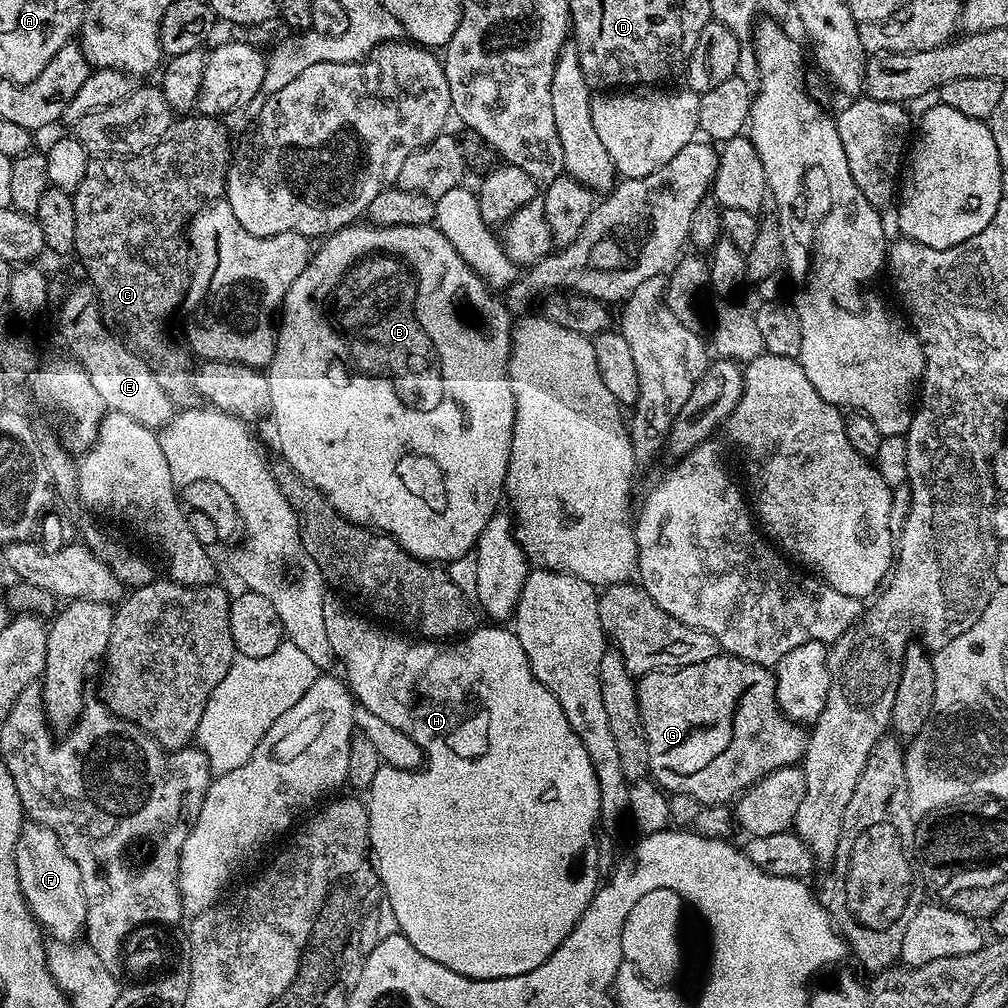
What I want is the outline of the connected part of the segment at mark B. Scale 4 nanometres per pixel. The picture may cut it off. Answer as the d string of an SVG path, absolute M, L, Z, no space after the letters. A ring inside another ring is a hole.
M357 222L338 229L321 244L324 245L311 253L306 270L294 278L294 286L286 294L278 316L274 358L266 369L272 403L270 416L276 419L279 455L306 482L318 486L340 516L392 536L410 555L429 562L451 562L467 556L475 549L482 530L486 530L486 522L496 515L506 496L504 483L516 417L514 390L508 377L514 315L496 297L499 295L462 262L462 254L450 246L446 234L432 224L380 228L371 222ZM460 304L484 304L484 332L460 313Z

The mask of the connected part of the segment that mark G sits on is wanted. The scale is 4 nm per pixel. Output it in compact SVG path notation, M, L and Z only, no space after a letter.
M717 654L694 666L647 672L639 677L636 701L648 743L648 770L651 779L665 793L689 795L700 806L728 804L752 784L779 768L799 765L808 749L805 729L788 719L776 705L776 678L771 667L746 662L737 656Z

